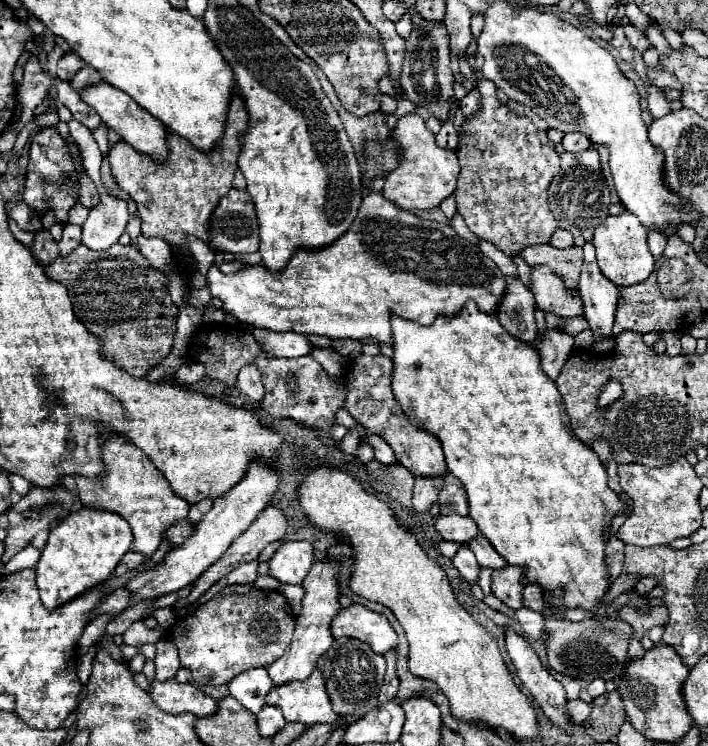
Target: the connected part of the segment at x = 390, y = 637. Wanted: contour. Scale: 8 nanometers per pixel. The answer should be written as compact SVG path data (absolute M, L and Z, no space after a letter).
M361 604L341 608L331 624L331 632L335 638L351 636L367 642L375 654L385 654L397 646L397 634L389 620Z

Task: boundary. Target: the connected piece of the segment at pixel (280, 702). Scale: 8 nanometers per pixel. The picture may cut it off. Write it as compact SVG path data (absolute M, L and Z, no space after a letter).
M315 668L307 680L293 680L273 686L265 702L277 706L287 722L303 722L305 726L317 722L335 722L337 714L331 708L325 692L321 672Z

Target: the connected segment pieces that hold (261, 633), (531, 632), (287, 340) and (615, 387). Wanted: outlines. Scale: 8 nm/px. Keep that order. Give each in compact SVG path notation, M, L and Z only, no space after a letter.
M253 586L245 594L227 594L227 596L217 594L209 602L201 604L193 614L177 618L175 624L163 632L163 638L177 646L183 666L193 670L193 680L199 686L205 684L219 686L219 684L227 684L235 674L247 668L269 666L271 662L275 662L275 658L281 658L281 654L287 650L291 642L293 628L295 628L295 616L285 596L281 592L269 592Z
M521 608L515 612L517 614L517 620L519 624L523 626L523 632L531 638L531 640L545 640L543 636L543 616L535 610L529 610L529 608Z
M255 328L253 336L259 342L261 350L275 358L281 356L295 358L295 356L307 356L311 352L309 340L297 332L273 332L265 328Z
M609 380L607 386L605 386L605 388L601 390L601 394L599 394L599 406L607 406L607 404L615 402L619 396L621 396L619 382L617 382L617 380Z

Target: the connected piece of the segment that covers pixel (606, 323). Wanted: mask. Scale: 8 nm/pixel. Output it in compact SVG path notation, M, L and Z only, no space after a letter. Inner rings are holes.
M585 242L583 246L583 272L579 278L579 292L585 318L589 320L589 328L593 330L595 340L611 338L619 288L601 274L591 242Z

